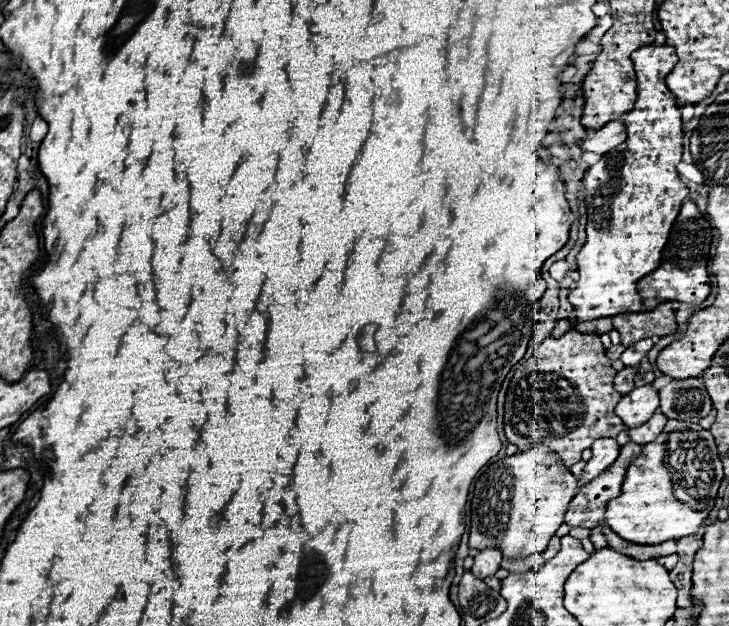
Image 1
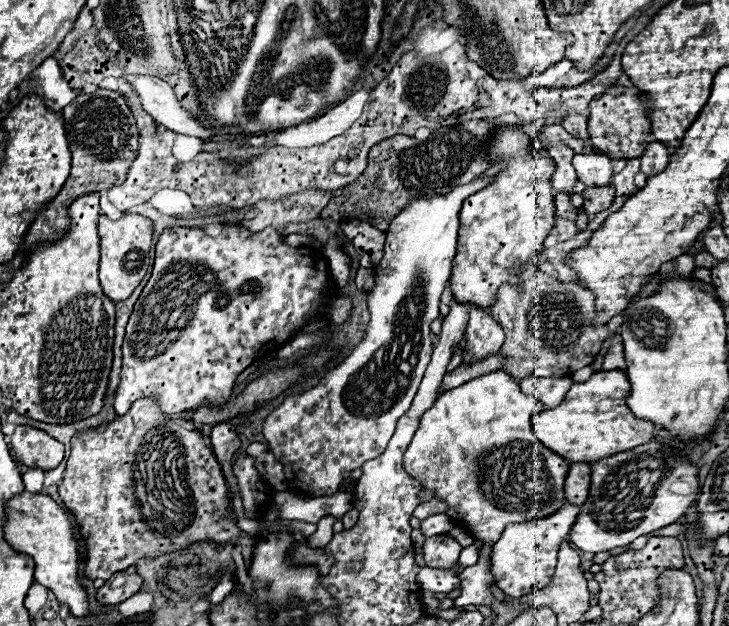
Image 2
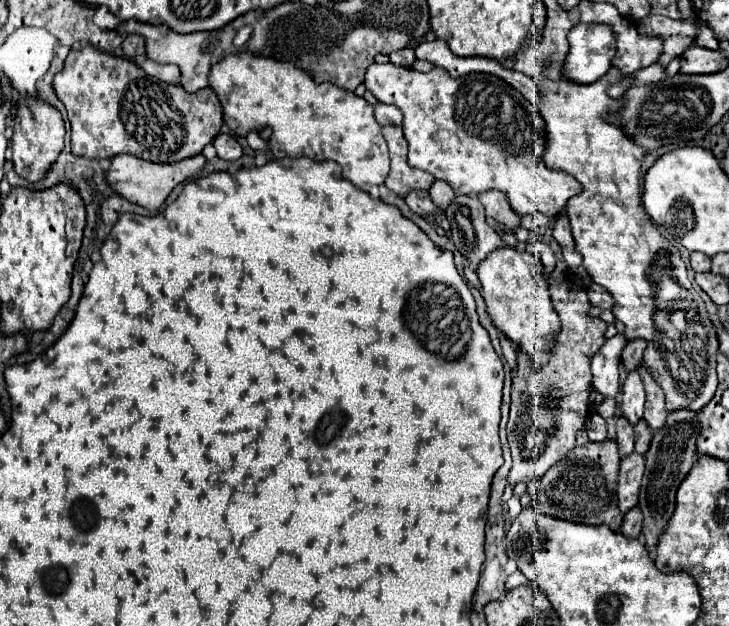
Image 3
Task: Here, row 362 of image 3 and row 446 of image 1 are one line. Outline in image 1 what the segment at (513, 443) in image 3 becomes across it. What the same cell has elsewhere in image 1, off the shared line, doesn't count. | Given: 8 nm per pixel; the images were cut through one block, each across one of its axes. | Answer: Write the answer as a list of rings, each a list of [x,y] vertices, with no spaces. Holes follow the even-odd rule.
[[[568,330],[560,340],[554,340],[554,338],[546,338],[546,340],[542,340],[542,342],[538,344],[534,356],[532,356],[524,366],[520,366],[520,368],[516,370],[516,374],[514,374],[514,378],[512,378],[510,386],[508,386],[506,404],[504,404],[504,408],[506,408],[504,430],[506,430],[506,438],[508,438],[508,442],[510,442],[510,444],[516,444],[520,452],[528,452],[528,448],[532,448],[532,444],[546,444],[552,452],[560,454],[562,462],[564,462],[568,468],[574,466],[576,462],[580,462],[580,454],[582,454],[586,448],[590,448],[594,440],[598,440],[598,438],[616,438],[616,436],[624,430],[622,420],[614,414],[614,408],[616,408],[616,404],[620,402],[620,394],[614,390],[614,384],[612,384],[614,376],[616,376],[616,370],[610,366],[610,360],[606,358],[606,348],[602,346],[598,334],[580,334],[578,330]]]

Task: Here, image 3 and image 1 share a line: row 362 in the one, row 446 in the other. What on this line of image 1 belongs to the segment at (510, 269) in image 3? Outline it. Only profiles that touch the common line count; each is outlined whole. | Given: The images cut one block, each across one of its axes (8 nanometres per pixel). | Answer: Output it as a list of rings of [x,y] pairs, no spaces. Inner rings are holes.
[[[544,444],[494,462],[474,486],[470,548],[500,548],[506,560],[544,552],[576,492],[576,476]]]

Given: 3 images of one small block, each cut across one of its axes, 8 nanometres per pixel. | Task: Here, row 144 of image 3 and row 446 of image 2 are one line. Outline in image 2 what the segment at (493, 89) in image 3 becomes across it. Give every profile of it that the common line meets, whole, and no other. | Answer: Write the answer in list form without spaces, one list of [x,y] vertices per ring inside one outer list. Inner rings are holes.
[[[498,370],[484,374],[438,396],[434,406],[422,416],[418,430],[404,452],[404,466],[424,484],[424,488],[436,490],[436,498],[448,502],[450,510],[446,514],[456,524],[466,526],[486,544],[496,544],[508,524],[550,516],[566,504],[564,480],[568,476],[568,462],[544,448],[532,432],[532,416],[542,410],[544,406],[536,398],[524,394],[520,384],[506,372]]]

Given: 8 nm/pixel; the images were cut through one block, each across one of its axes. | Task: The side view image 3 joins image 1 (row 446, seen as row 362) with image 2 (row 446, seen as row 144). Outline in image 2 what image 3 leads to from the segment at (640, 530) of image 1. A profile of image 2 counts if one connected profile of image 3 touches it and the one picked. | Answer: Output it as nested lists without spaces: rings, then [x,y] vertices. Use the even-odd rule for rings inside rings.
[[[602,370],[592,374],[584,384],[572,384],[564,402],[552,410],[532,416],[538,440],[562,458],[594,464],[602,458],[632,450],[654,438],[654,424],[638,420],[626,406],[630,384],[622,370]]]

